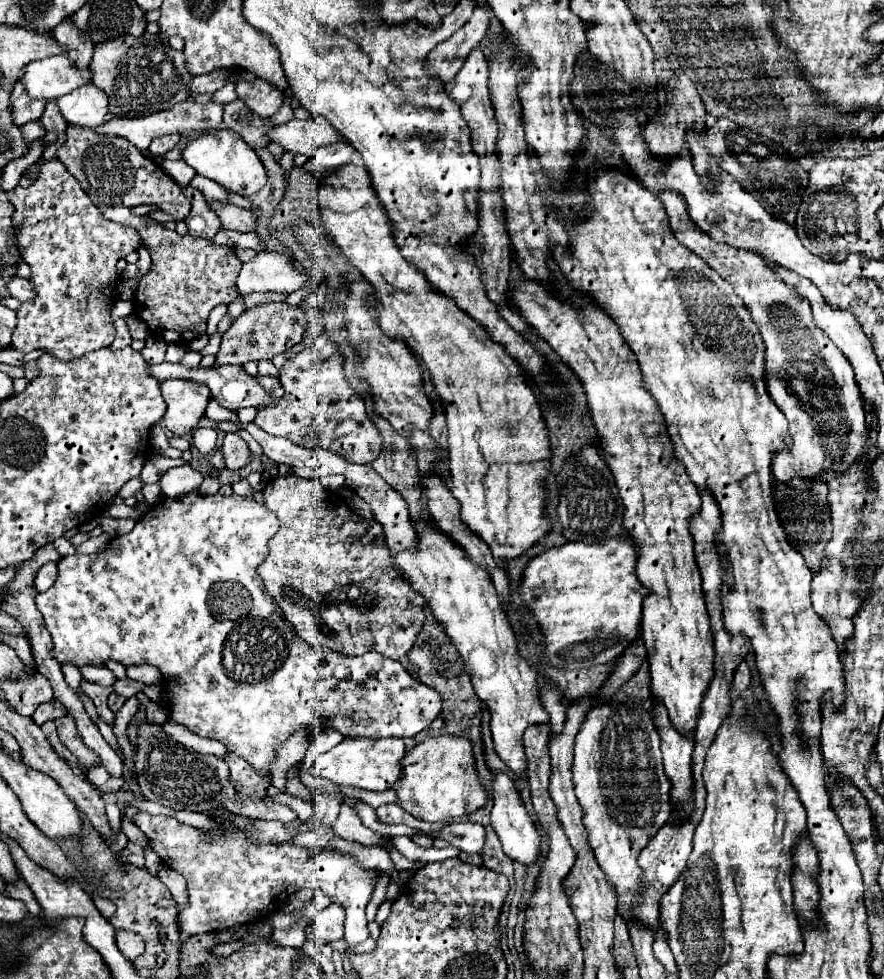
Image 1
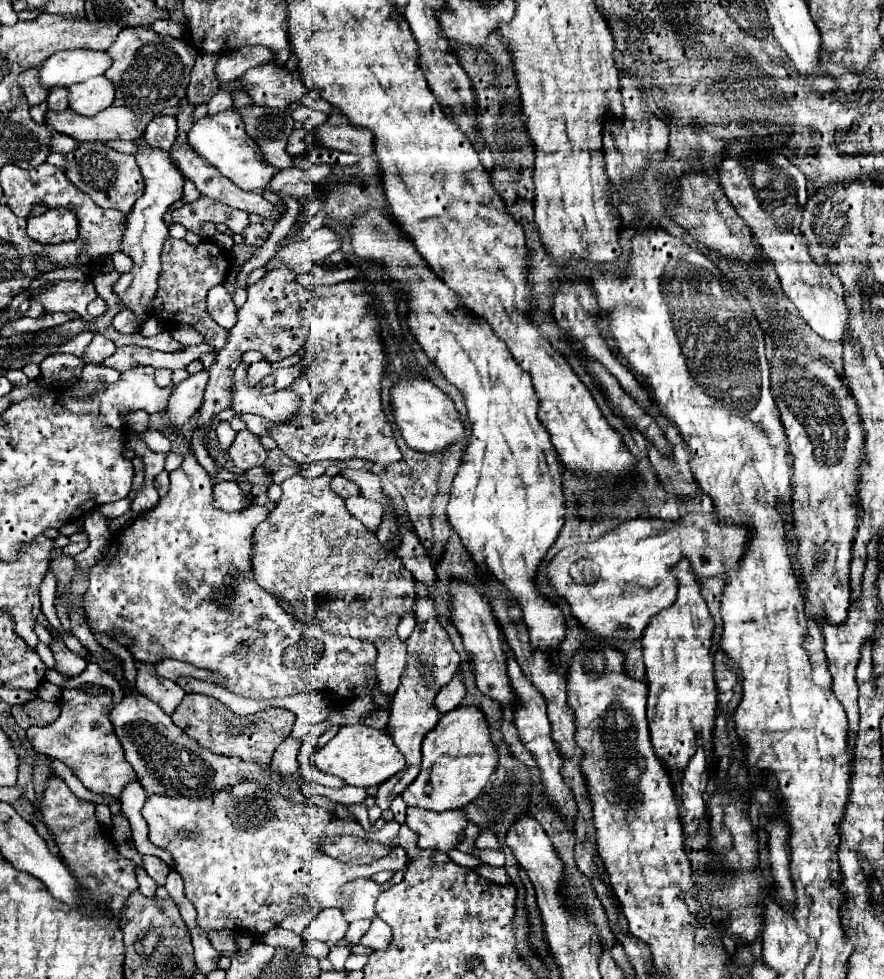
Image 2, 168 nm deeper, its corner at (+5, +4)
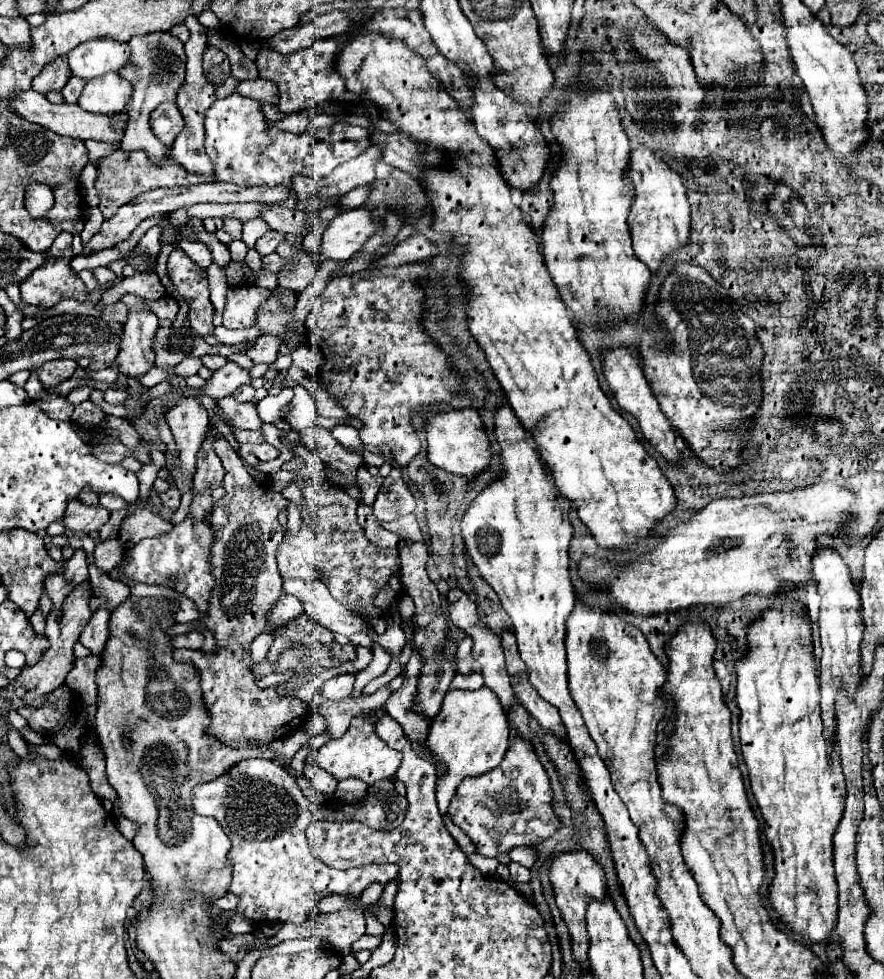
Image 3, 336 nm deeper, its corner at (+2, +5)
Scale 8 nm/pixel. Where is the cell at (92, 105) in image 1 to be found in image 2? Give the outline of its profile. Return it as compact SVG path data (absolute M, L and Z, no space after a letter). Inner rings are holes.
M96 76L70 86L70 108L84 116L94 116L114 104L114 84L106 76Z

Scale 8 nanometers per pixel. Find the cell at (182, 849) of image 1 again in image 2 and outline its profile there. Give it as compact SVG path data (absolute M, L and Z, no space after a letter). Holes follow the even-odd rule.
M244 780L236 786L222 788L212 796L188 798L188 796L150 796L142 808L142 816L150 826L150 842L168 850L174 856L176 870L184 880L184 894L192 902L198 912L198 926L202 930L246 930L250 934L266 934L270 928L280 924L286 916L296 912L290 902L296 896L318 898L320 906L340 908L342 904L342 886L356 878L372 878L380 870L398 872L406 866L406 852L402 848L394 848L382 860L376 860L366 866L346 864L334 858L324 856L312 842L316 836L326 834L354 834L378 842L390 842L396 836L400 824L396 820L386 822L386 826L378 832L366 832L358 822L348 820L332 820L332 814L306 808L306 804L296 804L290 798L278 794L270 786L262 786L252 780ZM180 830L192 830L194 838L180 838Z

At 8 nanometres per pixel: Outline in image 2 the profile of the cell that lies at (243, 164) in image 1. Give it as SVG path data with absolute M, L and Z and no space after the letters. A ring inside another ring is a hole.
M228 108L214 116L200 118L192 126L188 136L190 136L190 146L242 190L264 190L270 184L272 176L278 172L272 164L264 160L258 144L246 134L244 122L236 112L236 108Z

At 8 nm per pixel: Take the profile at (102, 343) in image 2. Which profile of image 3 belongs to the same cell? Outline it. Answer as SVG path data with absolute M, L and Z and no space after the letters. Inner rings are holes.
M81 383L81 385L77 385L77 387L67 395L67 401L69 401L69 403L73 403L73 405L79 405L81 401L87 401L91 393L93 393L93 387L91 387L91 385Z

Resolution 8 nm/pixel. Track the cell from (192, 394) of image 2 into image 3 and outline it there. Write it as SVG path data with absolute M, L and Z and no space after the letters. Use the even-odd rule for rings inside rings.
M225 363L221 369L213 371L213 377L207 379L207 383L201 387L201 393L219 401L227 395L233 395L233 391L245 383L249 383L251 377L245 369L241 369L237 363Z

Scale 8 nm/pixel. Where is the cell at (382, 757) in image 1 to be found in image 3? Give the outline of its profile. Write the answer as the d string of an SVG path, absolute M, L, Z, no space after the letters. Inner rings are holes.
M355 717L347 729L347 733L343 735L343 739L335 739L329 741L327 745L321 747L321 751L317 753L315 761L319 767L325 769L327 773L331 773L335 779L361 779L367 785L373 785L375 781L381 779L391 779L395 775L395 771L399 769L401 763L401 755L399 751L387 747L387 743L383 743L383 739L379 739L371 727L371 723L367 723L361 717Z

